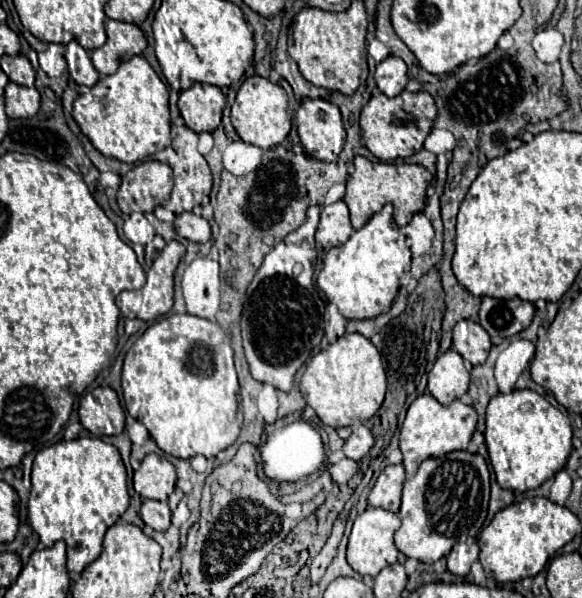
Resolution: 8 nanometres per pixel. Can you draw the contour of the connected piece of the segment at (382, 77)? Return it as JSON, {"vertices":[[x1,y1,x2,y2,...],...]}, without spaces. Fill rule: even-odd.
{"vertices":[[386,57,382,63,376,65,376,85,378,89,388,95,388,97,396,97,404,91,406,83,408,83,408,75,406,75,406,63,400,57]]}

